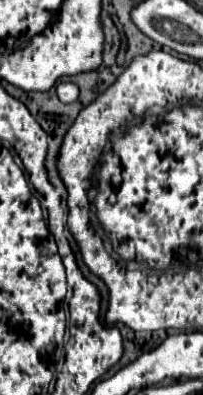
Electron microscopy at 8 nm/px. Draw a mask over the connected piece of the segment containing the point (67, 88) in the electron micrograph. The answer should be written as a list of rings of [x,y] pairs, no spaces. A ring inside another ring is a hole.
[[[59,83],[57,85],[57,97],[63,103],[73,103],[79,99],[79,87],[75,83]]]

